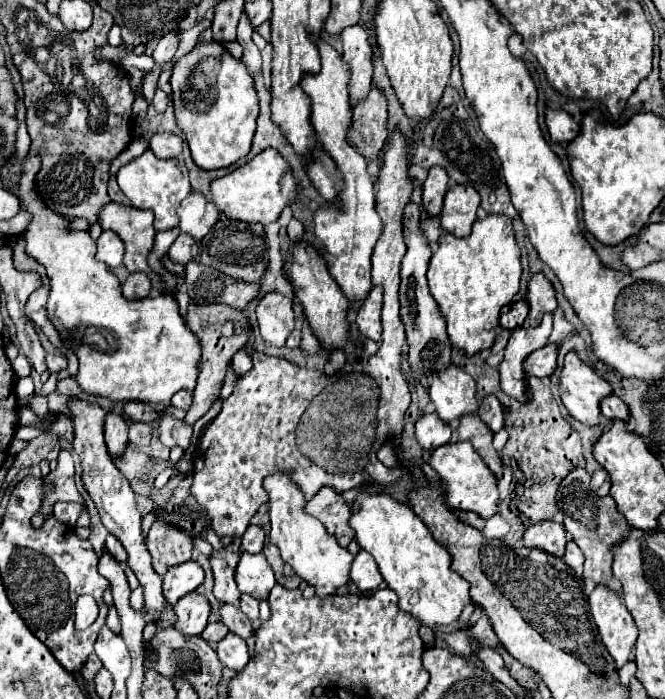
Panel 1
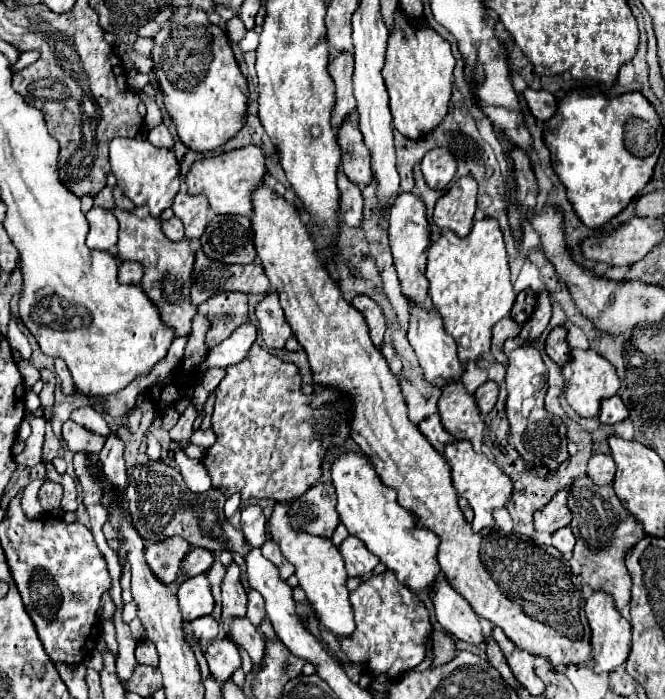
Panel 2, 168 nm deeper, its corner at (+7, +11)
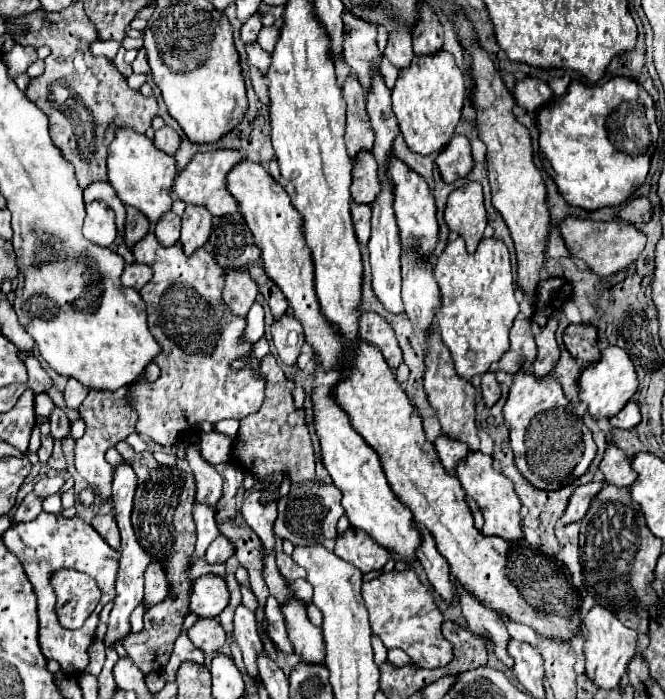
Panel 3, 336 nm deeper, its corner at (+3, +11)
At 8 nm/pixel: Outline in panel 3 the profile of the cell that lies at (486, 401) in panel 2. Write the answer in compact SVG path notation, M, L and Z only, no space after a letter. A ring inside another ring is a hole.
M486 372L482 376L482 398L484 398L488 408L494 406L500 400L500 384L498 384L496 376L490 374L490 372Z

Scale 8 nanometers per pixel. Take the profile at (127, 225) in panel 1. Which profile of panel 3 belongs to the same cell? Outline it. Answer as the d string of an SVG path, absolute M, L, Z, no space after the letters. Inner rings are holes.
M152 230L132 246L132 254L136 262L148 264L154 272L152 280L140 290L140 296L148 306L150 332L162 346L160 356L156 356L156 364L162 370L160 378L156 382L146 382L144 378L140 378L140 382L132 386L130 400L138 410L136 432L148 436L152 442L158 442L162 446L172 446L180 434L184 434L186 430L194 430L202 420L208 422L220 422L224 418L242 420L244 416L256 412L256 408L260 408L260 402L264 400L264 380L252 376L250 372L250 368L258 364L256 358L244 370L238 372L230 370L230 362L234 358L246 356L252 344L240 342L246 320L234 316L222 302L220 294L224 288L224 272L216 264L216 260L204 248L198 248L192 256L184 254L182 244L164 248L156 240Z

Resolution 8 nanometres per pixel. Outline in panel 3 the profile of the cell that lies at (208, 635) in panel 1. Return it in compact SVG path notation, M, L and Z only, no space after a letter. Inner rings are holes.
M198 618L196 624L188 630L188 636L204 654L218 652L226 642L226 632L216 618Z

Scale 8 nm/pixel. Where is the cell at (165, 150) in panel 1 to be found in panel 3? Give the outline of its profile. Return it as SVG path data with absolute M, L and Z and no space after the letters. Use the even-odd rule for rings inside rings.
M164 126L164 128L156 130L154 144L156 144L156 148L160 148L162 152L166 152L166 154L170 154L170 156L172 156L172 154L178 150L180 136L178 136L170 126Z

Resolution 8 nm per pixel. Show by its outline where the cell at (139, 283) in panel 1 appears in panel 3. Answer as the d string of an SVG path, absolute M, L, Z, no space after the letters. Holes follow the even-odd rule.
M132 262L132 264L126 264L126 268L124 268L122 284L124 286L130 286L134 290L140 290L150 278L152 278L152 270L146 264Z

